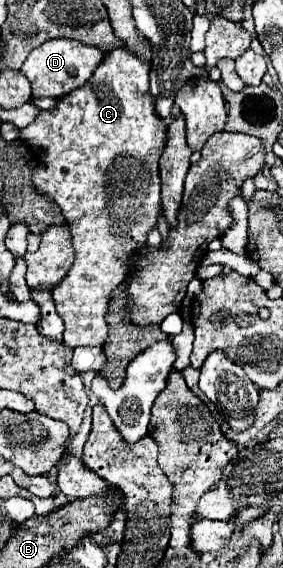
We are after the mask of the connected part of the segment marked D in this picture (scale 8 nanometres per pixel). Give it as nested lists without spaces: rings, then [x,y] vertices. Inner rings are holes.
[[[56,38],[32,50],[30,56],[24,60],[20,72],[30,80],[34,98],[62,98],[74,88],[84,86],[86,80],[94,74],[96,66],[102,62],[102,58],[104,54],[96,46],[68,38]]]

